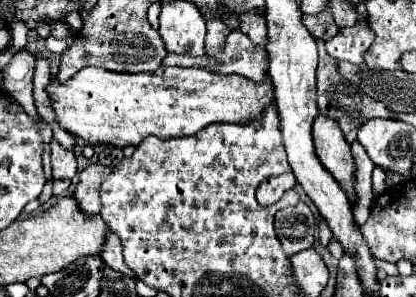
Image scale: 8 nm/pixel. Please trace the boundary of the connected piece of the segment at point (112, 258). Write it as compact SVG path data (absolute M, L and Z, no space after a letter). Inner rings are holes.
M108 232L108 234L106 234L106 240L104 240L104 250L102 250L102 260L104 260L104 262L106 262L106 266L110 266L112 270L132 276L130 268L124 264L124 258L122 258L120 238L116 238L116 234L114 234L114 232Z

